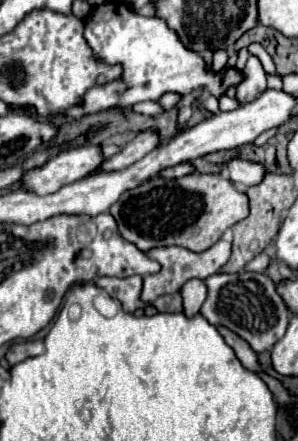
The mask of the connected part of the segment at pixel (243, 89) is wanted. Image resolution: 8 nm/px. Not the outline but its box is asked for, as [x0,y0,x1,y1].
[236,55,266,105]

